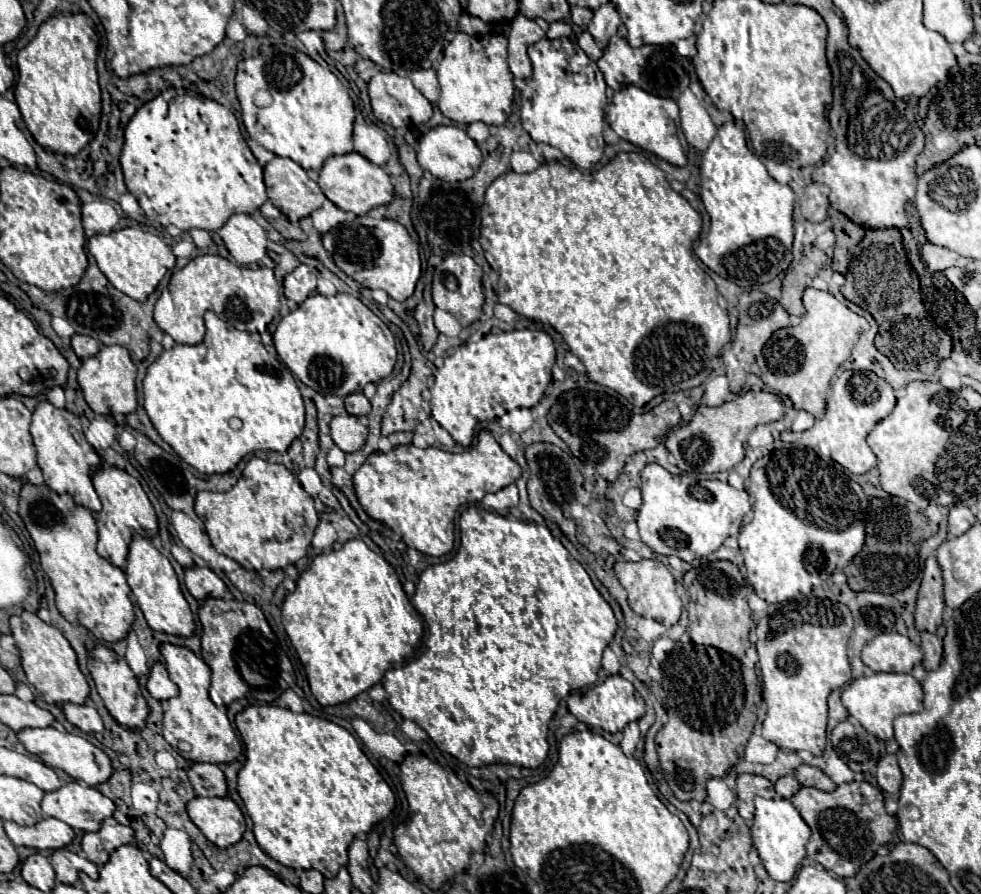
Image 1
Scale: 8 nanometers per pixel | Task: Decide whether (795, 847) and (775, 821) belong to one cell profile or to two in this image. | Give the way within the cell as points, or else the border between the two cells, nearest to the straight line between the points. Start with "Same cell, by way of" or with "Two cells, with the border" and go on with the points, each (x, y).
Same cell, by way of (786, 831)

